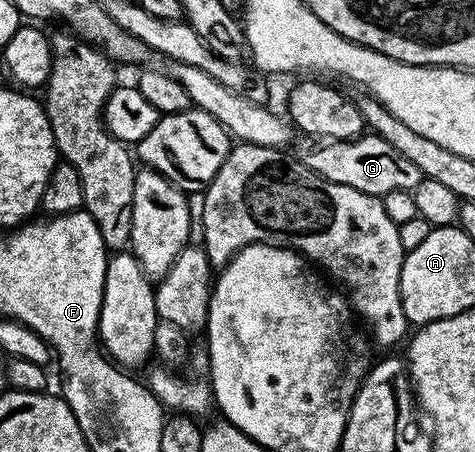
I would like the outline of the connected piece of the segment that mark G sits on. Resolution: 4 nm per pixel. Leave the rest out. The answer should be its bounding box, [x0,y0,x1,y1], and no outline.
[297,135,424,199]

